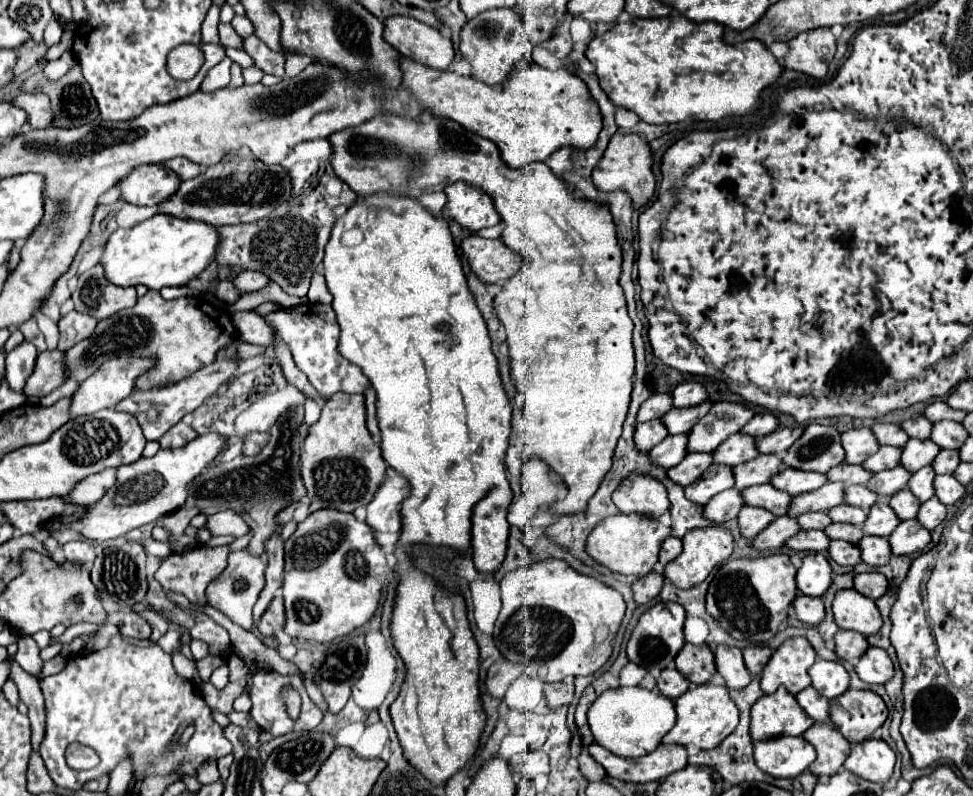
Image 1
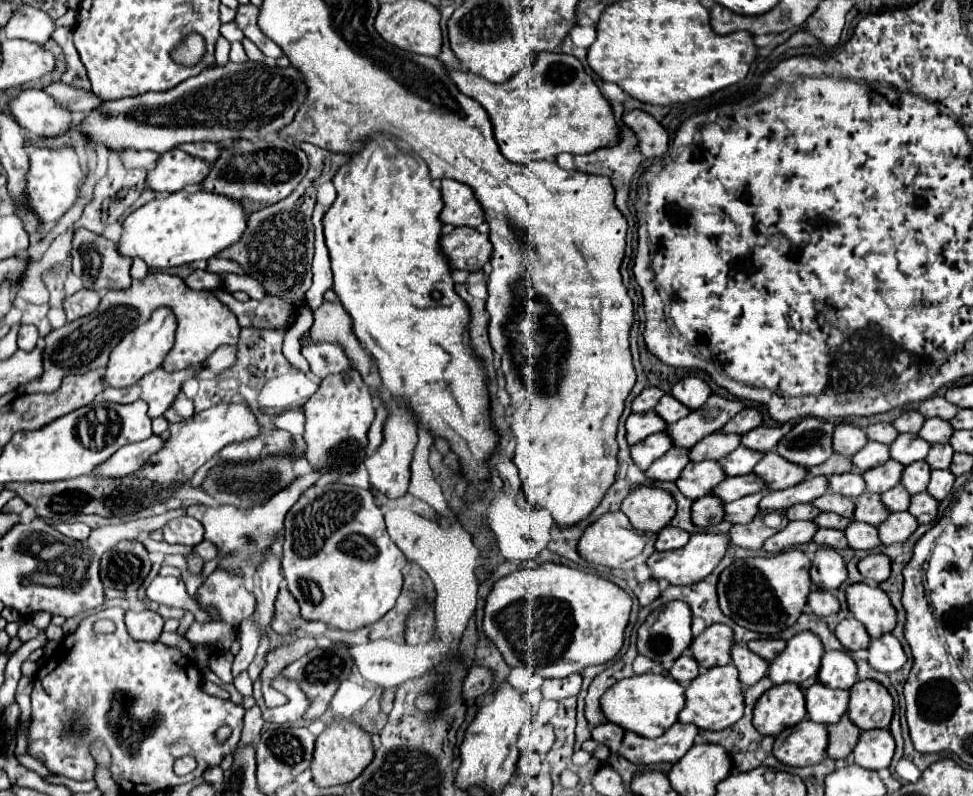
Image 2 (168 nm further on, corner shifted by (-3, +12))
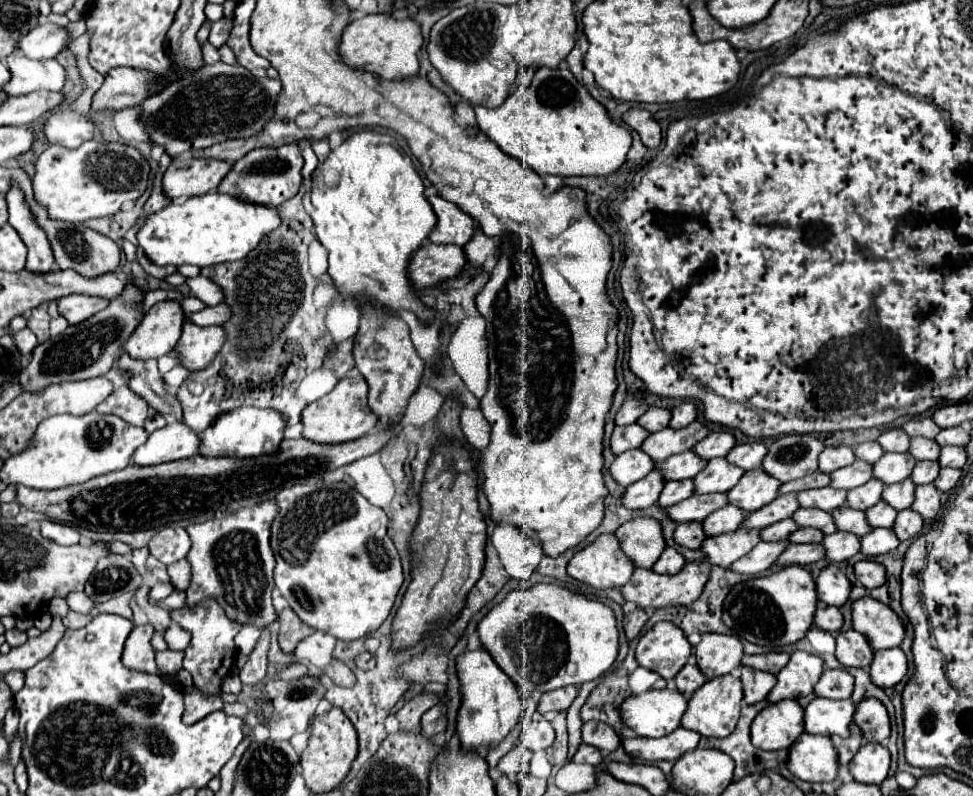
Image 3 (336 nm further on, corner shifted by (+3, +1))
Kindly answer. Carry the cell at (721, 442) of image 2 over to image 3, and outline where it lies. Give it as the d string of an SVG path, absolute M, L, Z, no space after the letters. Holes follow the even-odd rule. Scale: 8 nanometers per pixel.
M688 450L682 454L674 454L674 458L666 458L666 462L658 462L654 468L660 474L664 474L664 480L668 482L668 480L694 478L704 466L706 462Z

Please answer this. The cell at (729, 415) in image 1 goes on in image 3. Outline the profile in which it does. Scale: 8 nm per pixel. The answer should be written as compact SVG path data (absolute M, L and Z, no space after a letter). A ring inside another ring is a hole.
M692 422L690 426L686 426L682 430L666 428L666 430L650 434L642 442L640 450L644 450L654 462L662 462L672 454L680 454L680 452L690 450L696 442L700 442L706 436L708 436L708 428L702 426L700 422Z

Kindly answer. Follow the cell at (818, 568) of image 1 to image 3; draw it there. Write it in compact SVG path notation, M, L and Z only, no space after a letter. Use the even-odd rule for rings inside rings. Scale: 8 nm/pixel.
M834 564L822 570L822 574L816 578L816 586L818 586L818 600L828 606L838 606L838 608L846 604L852 592L850 580Z

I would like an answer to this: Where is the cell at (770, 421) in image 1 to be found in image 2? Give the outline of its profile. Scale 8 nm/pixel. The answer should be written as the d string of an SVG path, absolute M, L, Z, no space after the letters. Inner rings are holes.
M748 407L748 409L742 409L734 419L730 419L722 431L744 435L760 425L762 425L762 413L756 407Z

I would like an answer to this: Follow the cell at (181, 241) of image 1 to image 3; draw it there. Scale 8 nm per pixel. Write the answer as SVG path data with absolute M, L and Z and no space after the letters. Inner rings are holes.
M208 192L188 198L184 202L172 202L164 210L146 218L146 224L138 232L140 248L158 266L194 264L198 268L216 266L222 262L242 260L266 234L280 226L280 214L276 208L262 204L248 204L240 198L222 192Z

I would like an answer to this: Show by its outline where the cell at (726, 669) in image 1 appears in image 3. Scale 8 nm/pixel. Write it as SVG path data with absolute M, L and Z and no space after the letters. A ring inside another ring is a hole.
M742 666L742 684L744 684L744 702L746 704L756 704L768 696L772 686L776 684L776 678L766 672L750 670Z

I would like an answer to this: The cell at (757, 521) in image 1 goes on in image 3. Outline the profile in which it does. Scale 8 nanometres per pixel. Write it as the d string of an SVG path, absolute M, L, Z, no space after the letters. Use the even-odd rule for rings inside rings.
M724 506L724 508L718 508L714 510L704 522L704 534L706 536L718 536L718 534L726 534L726 532L734 532L740 528L744 520L744 512L736 506Z

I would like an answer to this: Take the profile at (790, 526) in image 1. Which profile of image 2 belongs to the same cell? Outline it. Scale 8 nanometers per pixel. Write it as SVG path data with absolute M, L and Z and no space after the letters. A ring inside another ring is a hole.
M760 511L752 523L748 525L734 525L728 533L730 541L738 547L750 547L750 549L760 549L768 537L772 537L778 529L770 529L762 523L764 515L768 511Z

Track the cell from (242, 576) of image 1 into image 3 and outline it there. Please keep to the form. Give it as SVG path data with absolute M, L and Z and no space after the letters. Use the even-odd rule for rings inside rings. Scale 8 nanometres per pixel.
M206 600L206 602L198 604L196 608L172 610L170 618L192 634L192 640L190 640L188 648L184 650L182 666L184 666L184 670L188 670L192 674L194 686L204 696L220 696L220 684L222 684L224 676L228 676L228 672L234 664L234 656L236 656L234 636L240 632L240 624L226 618L224 610L214 600Z

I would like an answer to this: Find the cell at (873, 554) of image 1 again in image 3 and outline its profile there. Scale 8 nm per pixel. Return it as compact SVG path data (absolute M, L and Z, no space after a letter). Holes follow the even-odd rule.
M834 532L830 536L824 536L822 546L826 550L826 560L844 562L854 554L858 554L860 540L850 532Z

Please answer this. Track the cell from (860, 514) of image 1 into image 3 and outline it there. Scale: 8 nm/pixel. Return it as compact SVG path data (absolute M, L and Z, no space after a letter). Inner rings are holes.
M800 508L800 510L794 512L792 520L794 520L800 528L810 526L810 528L822 530L824 534L836 532L836 526L834 526L832 516L830 516L828 512L824 512L824 510L818 510L818 508Z

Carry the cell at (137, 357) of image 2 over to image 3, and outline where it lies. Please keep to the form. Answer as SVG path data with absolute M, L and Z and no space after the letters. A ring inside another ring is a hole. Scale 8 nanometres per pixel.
M178 300L158 302L144 316L124 348L138 360L160 358L176 346L182 334L182 322L186 322L186 314Z

